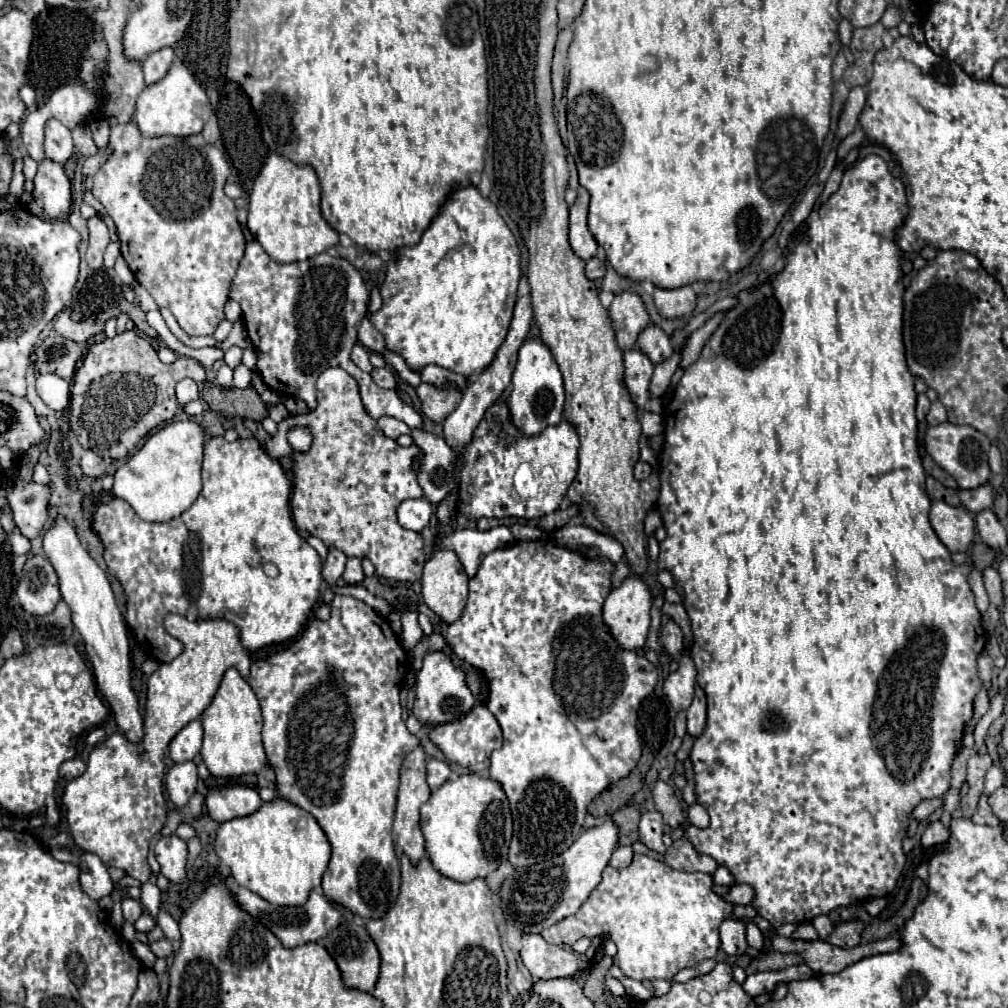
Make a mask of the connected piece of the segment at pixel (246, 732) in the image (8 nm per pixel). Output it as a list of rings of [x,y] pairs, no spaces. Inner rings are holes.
[[[227,669],[221,685],[211,701],[211,705],[203,711],[201,723],[205,729],[201,755],[215,777],[239,777],[245,773],[259,773],[265,765],[265,751],[263,751],[263,715],[259,701],[249,687],[249,683],[239,675],[237,669]]]

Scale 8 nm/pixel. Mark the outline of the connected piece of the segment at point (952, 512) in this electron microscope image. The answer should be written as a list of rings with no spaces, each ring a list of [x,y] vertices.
[[[935,501],[929,511],[931,527],[951,553],[965,553],[975,537],[975,519],[963,507]]]

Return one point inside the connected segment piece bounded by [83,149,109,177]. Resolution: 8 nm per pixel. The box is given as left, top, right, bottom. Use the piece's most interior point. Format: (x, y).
(91, 166)

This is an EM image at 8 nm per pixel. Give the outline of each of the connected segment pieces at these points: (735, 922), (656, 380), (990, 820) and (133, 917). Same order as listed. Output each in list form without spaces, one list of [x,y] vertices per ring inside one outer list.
[[[729,917],[721,923],[721,947],[727,951],[727,955],[743,955],[747,949],[745,941],[745,931],[747,931],[747,921]]]
[[[673,353],[669,359],[665,359],[665,361],[661,361],[661,363],[655,365],[653,379],[651,379],[651,385],[649,385],[651,397],[661,397],[661,395],[665,395],[665,391],[667,391],[667,387],[669,387],[669,381],[671,381],[673,373],[677,371],[679,359],[681,359],[681,355],[679,355],[679,353]]]
[[[981,795],[977,807],[979,807],[979,809],[977,809],[977,811],[973,813],[973,817],[971,817],[973,823],[977,823],[977,825],[995,825],[995,823],[997,823],[997,819],[995,819],[993,813],[991,813],[987,796]]]
[[[125,897],[123,899],[123,917],[129,921],[129,923],[135,923],[143,913],[143,907],[139,901],[131,899],[131,897]]]

